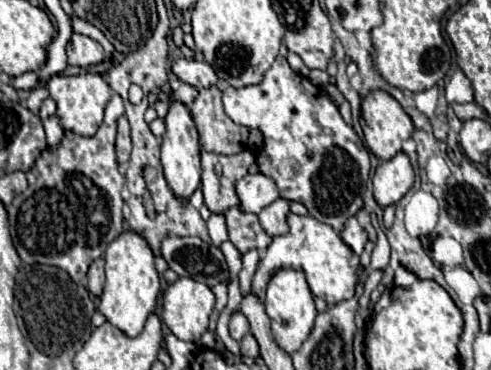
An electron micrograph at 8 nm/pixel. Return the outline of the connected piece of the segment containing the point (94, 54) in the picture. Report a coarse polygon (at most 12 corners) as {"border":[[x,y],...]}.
{"border":[[71,35],[69,65],[95,65],[105,59],[91,37]]}

